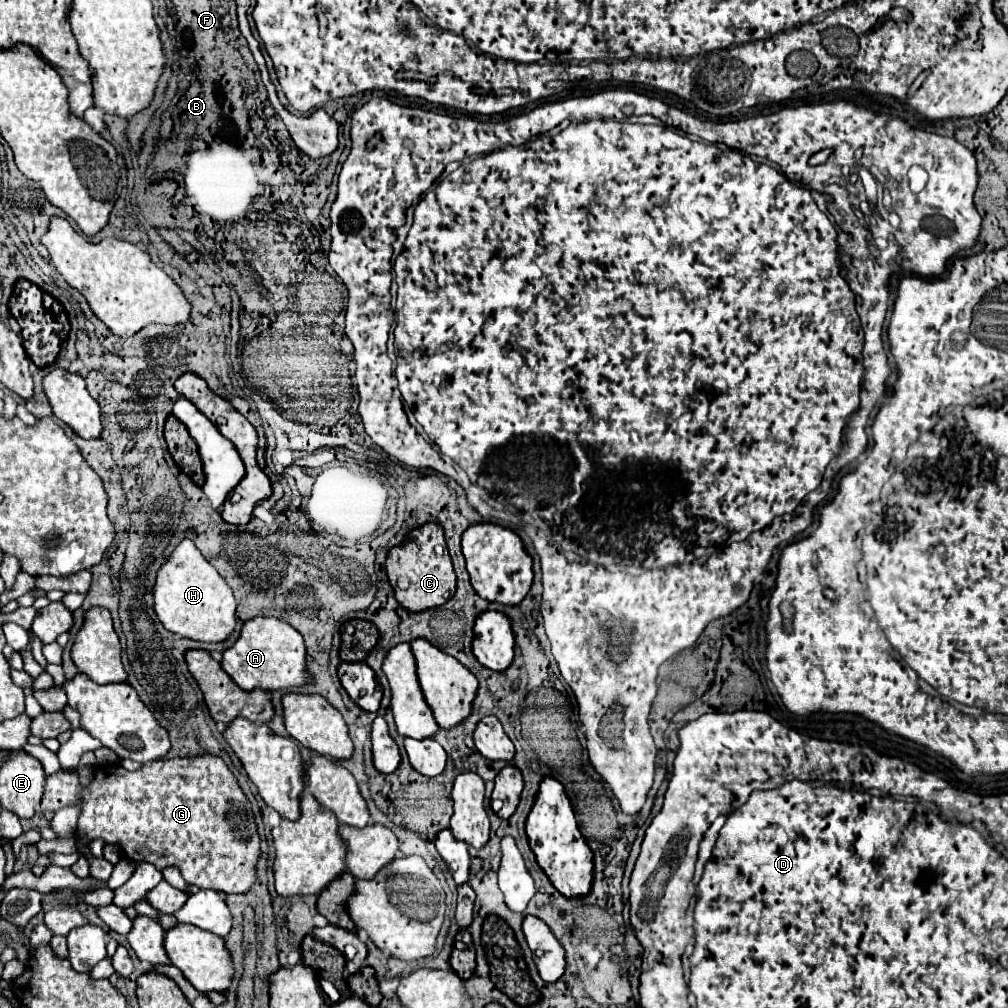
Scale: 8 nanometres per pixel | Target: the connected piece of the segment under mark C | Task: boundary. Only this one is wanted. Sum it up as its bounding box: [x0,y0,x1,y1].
[386,523,456,613]

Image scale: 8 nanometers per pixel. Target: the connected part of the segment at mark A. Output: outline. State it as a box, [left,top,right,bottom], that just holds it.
[222,617,314,691]

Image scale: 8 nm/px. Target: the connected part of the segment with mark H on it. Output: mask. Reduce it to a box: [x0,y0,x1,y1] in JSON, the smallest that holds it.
[154,539,236,643]

